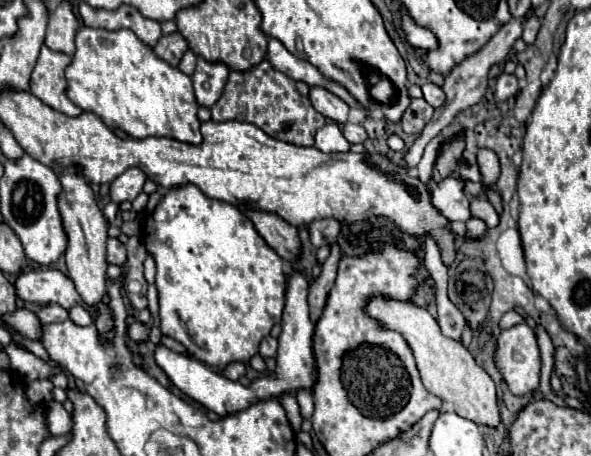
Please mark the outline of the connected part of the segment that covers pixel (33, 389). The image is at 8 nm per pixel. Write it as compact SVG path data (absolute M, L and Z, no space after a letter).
M38 379L38 381L28 383L26 397L28 397L30 403L42 405L42 403L50 403L54 399L52 397L52 391L54 391L54 385L52 385L50 379Z

